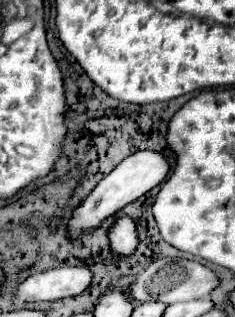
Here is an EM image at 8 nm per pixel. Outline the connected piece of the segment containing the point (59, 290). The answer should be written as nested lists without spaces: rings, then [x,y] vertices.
[[[60,267],[30,275],[20,283],[16,299],[20,301],[56,301],[80,295],[90,287],[92,271],[88,267]]]

